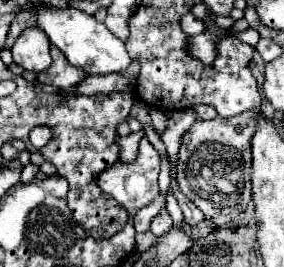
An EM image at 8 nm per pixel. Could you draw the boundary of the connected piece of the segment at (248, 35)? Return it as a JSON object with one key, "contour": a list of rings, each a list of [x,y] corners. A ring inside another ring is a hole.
{"contour":[[[231,28],[231,30],[229,30],[229,36],[237,36],[241,42],[247,42],[247,44],[251,44],[251,46],[255,46],[257,40],[259,40],[257,32],[251,30],[251,28],[247,28],[247,30],[243,30],[243,32],[235,32],[235,30]]]}

